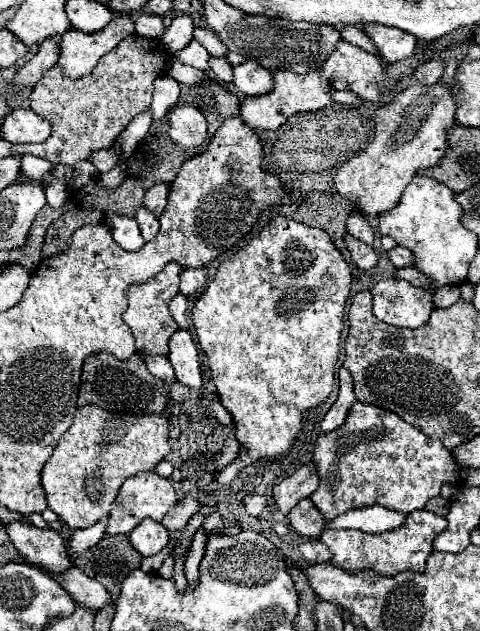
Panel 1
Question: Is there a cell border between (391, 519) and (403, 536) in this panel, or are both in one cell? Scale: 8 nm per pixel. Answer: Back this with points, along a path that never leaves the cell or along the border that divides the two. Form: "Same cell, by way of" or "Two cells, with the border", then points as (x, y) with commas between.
Two cells, with the border (326, 527), (333, 530), (358, 530), (374, 535), (384, 534), (401, 527), (406, 520), (407, 514)

